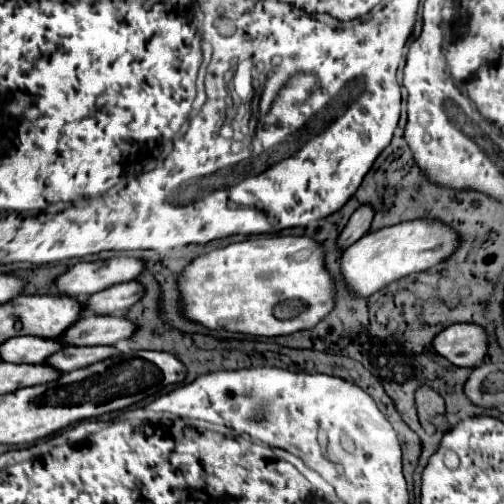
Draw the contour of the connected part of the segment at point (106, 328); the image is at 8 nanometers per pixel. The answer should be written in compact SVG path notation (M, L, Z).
M85 313L61 339L67 345L115 345L121 339L129 339L137 325L125 317L93 315Z

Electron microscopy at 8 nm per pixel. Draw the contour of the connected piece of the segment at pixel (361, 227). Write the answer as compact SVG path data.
M361 205L349 219L349 223L345 225L345 229L341 231L339 235L339 247L349 247L351 243L355 243L357 239L361 239L367 231L369 231L369 225L373 221L373 215L375 215L375 209L371 205Z

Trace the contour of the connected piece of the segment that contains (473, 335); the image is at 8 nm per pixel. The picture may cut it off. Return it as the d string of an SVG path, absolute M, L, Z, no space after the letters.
M453 323L433 339L433 347L457 367L477 367L487 355L489 335L481 325Z

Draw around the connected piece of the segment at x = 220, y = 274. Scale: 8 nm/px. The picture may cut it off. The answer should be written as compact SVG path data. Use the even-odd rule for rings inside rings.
M277 235L277 237L259 237L241 243L227 245L223 249L215 249L207 255L191 261L185 271L179 275L179 291L183 299L183 315L191 321L205 325L207 329L227 329L233 333L245 335L289 335L301 329L313 329L329 311L335 307L335 279L329 275L325 265L325 249L313 237L293 237L293 235ZM281 301L301 301L307 305L303 313L291 319L275 317L275 305Z

